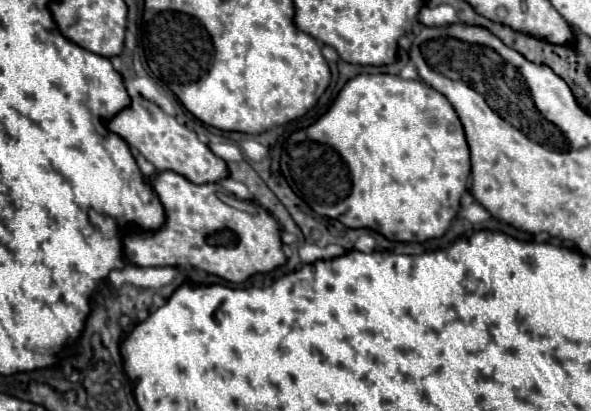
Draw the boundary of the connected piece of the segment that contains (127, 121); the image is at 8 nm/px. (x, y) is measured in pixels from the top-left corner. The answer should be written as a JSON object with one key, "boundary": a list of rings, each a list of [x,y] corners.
{"boundary":[[[133,96],[131,102],[117,112],[113,118],[103,122],[111,132],[121,136],[129,148],[143,154],[157,170],[173,170],[185,178],[189,178],[195,184],[205,182],[219,182],[225,178],[225,162],[217,158],[207,144],[199,142],[197,134],[189,130],[187,126],[179,124],[173,116],[165,114],[157,104],[145,100],[143,96]]]}

